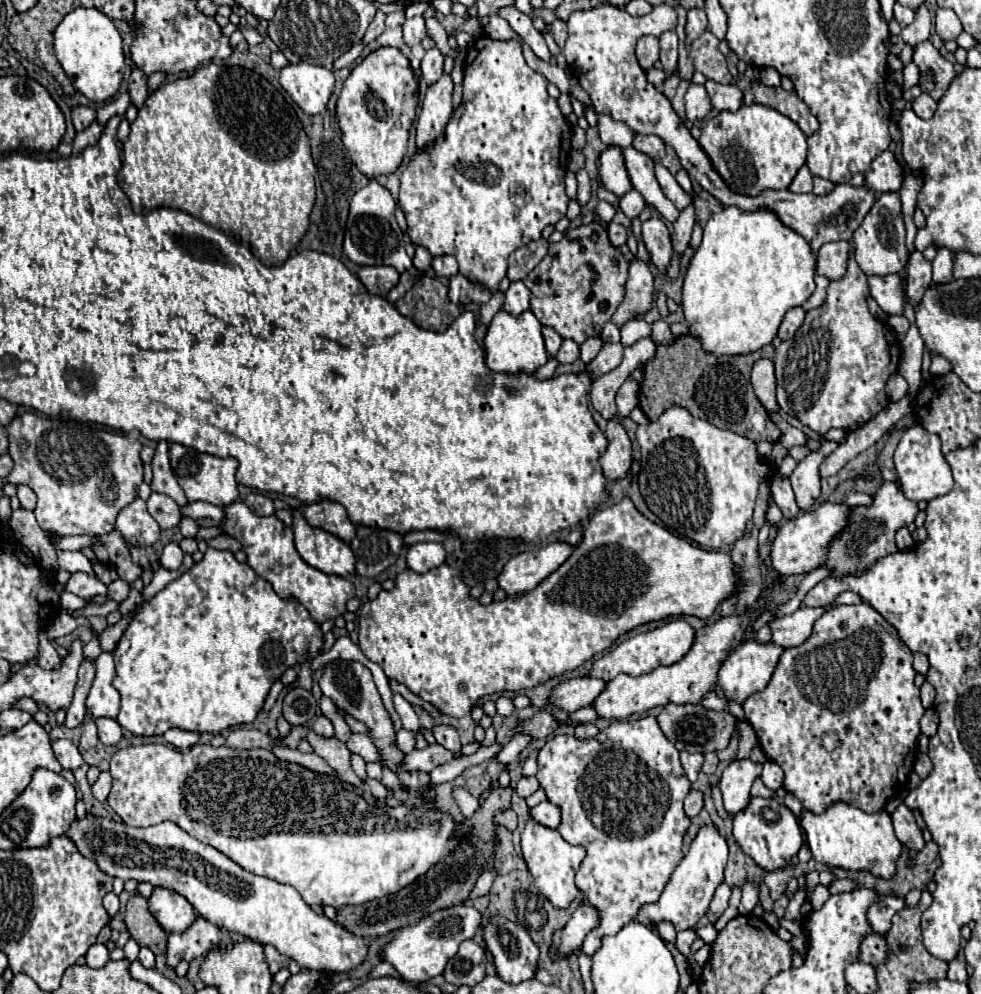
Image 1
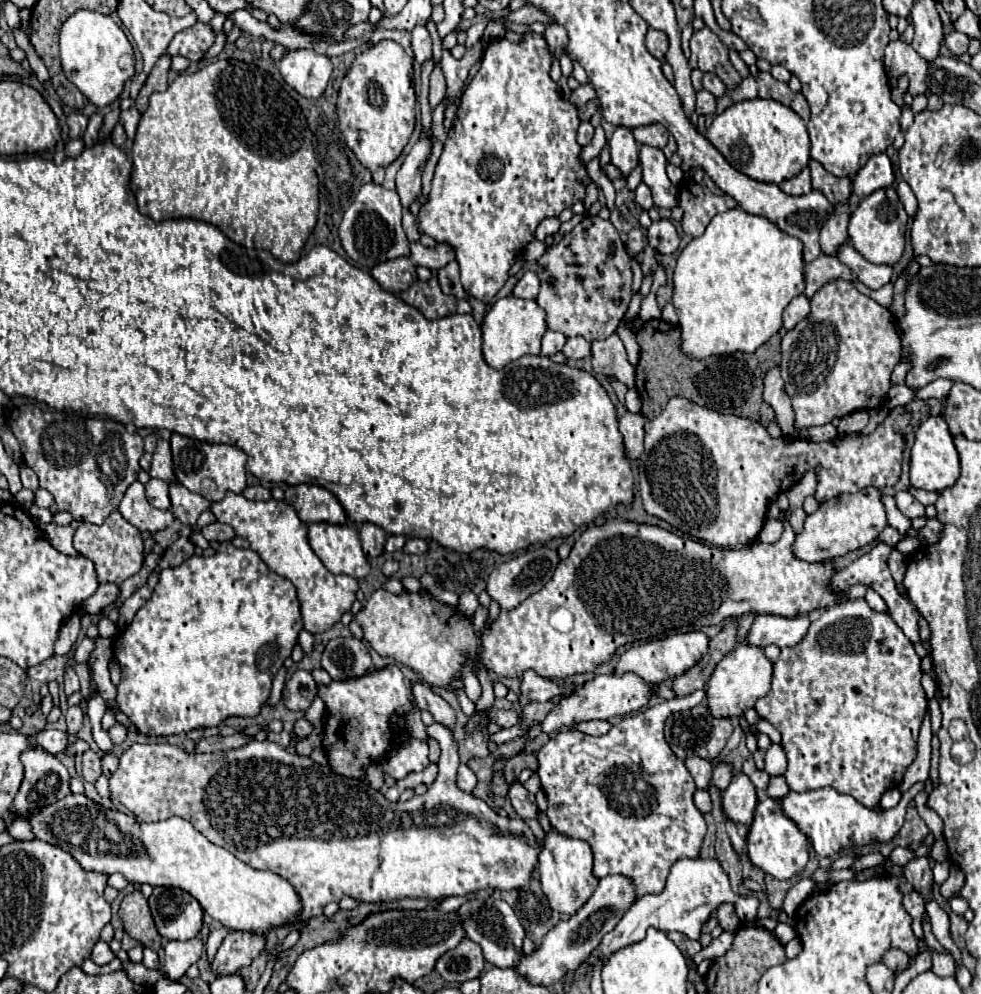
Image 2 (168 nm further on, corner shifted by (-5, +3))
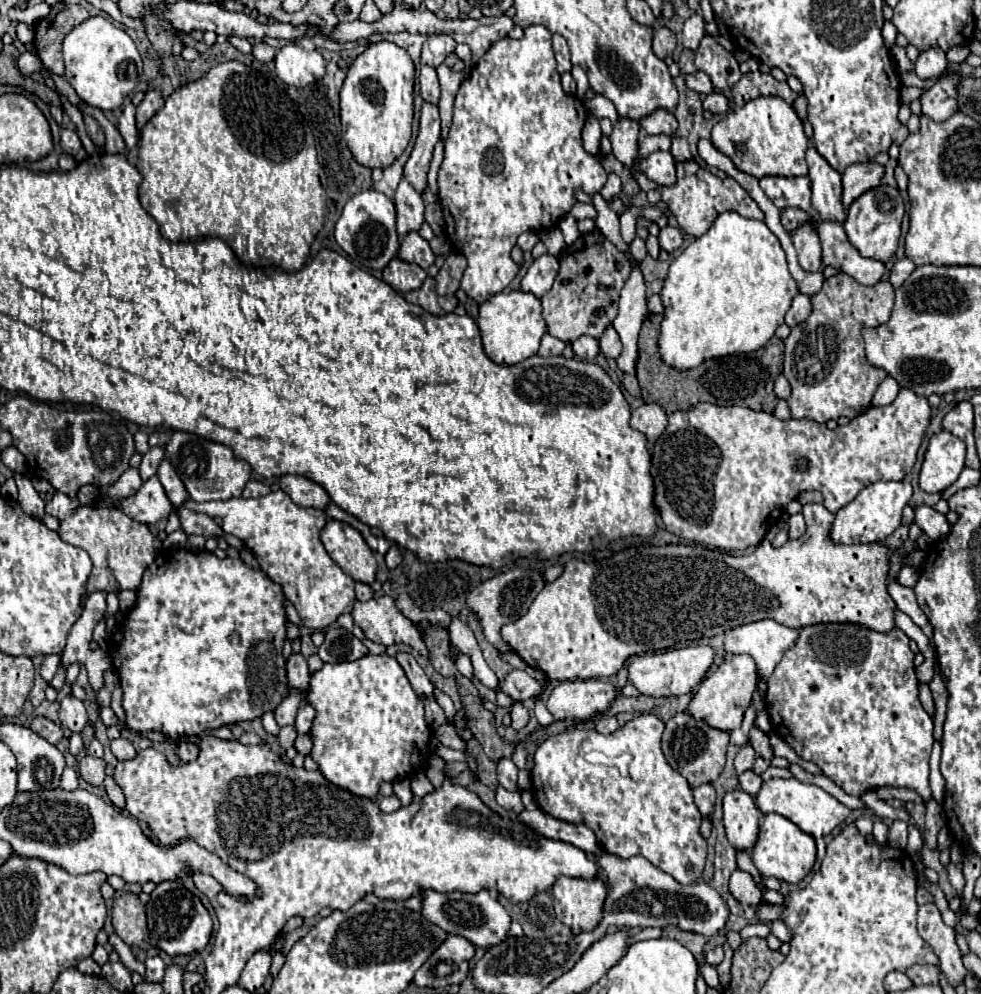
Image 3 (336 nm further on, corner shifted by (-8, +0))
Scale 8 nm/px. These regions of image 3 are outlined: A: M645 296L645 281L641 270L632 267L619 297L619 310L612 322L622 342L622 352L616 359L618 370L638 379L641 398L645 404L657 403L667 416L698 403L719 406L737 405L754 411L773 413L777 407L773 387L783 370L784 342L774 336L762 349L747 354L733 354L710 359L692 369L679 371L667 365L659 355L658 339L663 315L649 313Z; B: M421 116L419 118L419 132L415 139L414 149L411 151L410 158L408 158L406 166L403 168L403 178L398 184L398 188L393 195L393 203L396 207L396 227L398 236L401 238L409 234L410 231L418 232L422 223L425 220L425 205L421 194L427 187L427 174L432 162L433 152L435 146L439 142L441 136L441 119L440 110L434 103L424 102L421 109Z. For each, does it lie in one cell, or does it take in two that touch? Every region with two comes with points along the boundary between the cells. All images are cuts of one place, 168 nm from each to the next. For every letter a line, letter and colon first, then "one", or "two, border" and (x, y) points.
A: two, border (649, 313), (643, 319), (639, 328), (637, 361), (634, 364), (635, 373)
B: two, border (403, 176), (411, 185), (420, 194)

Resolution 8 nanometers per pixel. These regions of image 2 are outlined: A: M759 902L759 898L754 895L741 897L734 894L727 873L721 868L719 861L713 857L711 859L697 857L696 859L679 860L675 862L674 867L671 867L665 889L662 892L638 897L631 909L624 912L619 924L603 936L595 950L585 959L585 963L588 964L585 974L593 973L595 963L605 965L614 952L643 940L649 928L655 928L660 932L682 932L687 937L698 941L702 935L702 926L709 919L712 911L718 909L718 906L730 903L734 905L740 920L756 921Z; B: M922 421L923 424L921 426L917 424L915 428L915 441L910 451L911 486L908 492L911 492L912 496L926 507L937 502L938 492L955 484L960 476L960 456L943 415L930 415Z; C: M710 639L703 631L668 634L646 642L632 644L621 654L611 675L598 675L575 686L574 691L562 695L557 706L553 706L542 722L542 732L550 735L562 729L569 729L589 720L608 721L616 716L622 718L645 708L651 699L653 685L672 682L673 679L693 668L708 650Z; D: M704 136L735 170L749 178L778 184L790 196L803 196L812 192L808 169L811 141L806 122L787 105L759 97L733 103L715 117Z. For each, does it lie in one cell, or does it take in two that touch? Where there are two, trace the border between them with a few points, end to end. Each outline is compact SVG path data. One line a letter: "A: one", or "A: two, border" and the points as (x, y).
A: one
B: two, border (911, 486), (927, 490), (931, 489), (937, 493)
C: two, border (614, 673), (622, 674), (631, 671), (652, 685)
D: two, border (807, 168), (805, 167), (778, 184)

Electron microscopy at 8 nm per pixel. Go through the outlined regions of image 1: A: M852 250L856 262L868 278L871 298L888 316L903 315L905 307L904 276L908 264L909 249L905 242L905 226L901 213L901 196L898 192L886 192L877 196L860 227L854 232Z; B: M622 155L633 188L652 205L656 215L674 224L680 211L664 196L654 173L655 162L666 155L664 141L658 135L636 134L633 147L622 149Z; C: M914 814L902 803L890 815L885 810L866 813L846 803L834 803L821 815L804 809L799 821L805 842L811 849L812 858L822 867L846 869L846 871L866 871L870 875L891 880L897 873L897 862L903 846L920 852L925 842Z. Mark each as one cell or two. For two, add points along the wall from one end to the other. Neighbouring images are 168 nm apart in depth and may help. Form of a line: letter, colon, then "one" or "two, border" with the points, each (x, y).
A: two, border (867, 277), (870, 275), (883, 276), (892, 273), (900, 274), (903, 277)
B: two, border (632, 148), (646, 154), (654, 162)
C: two, border (891, 815), (890, 821), (894, 834), (903, 845)

